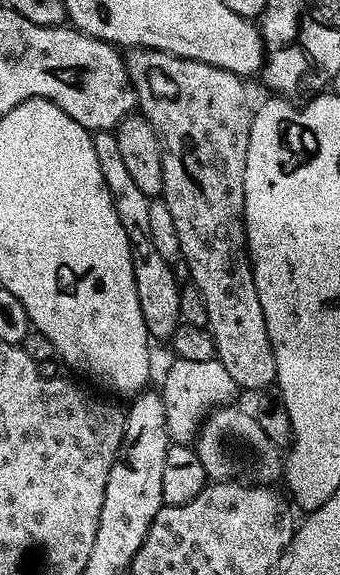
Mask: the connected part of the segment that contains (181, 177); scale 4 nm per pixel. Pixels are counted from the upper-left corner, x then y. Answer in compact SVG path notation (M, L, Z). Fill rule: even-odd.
M130 48L124 53L123 59L125 61L125 69L129 75L129 83L133 85L133 88L137 92L137 99L139 101L139 112L140 115L144 116L145 119L151 122L151 126L157 132L157 137L161 143L161 161L163 162L163 199L167 202L167 210L171 210L171 218L175 218L175 230L179 234L179 246L181 247L181 258L187 262L187 267L190 271L190 281L197 287L203 294L203 302L207 306L207 327L209 333L213 336L215 342L215 350L217 351L215 359L219 363L223 364L224 369L231 374L231 378L237 384L238 389L246 390L252 388L264 388L268 389L270 385L276 381L277 378L277 367L275 366L275 354L273 353L273 347L269 341L269 335L267 334L267 322L263 318L263 306L259 306L259 294L255 290L255 282L253 281L253 265L249 262L249 250L247 247L247 241L245 238L245 191L243 190L243 178L245 177L245 163L247 162L247 142L251 138L251 122L253 121L254 109L249 108L249 96L245 93L246 81L242 77L235 75L234 72L228 72L222 68L216 68L210 64L204 64L198 60L188 60L182 56L172 56L169 52L160 52L154 48Z

